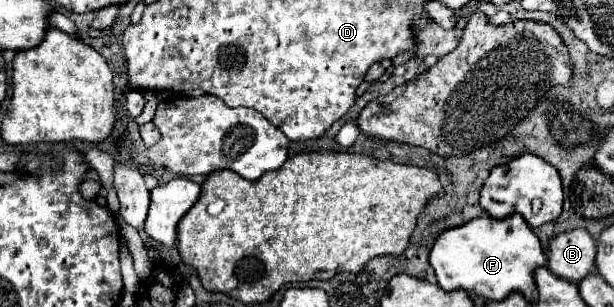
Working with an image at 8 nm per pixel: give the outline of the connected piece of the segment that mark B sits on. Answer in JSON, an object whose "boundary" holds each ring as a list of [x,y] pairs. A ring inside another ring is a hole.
{"boundary":[[[570,229],[550,237],[548,243],[548,269],[568,281],[578,283],[594,271],[596,241],[586,229]]]}

